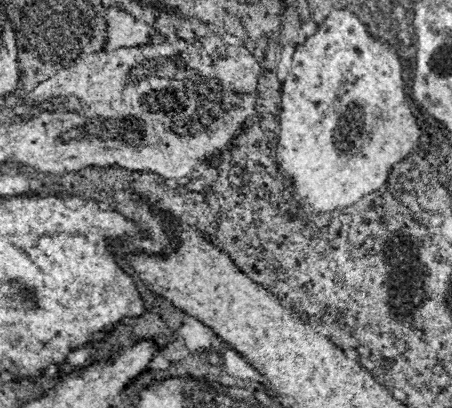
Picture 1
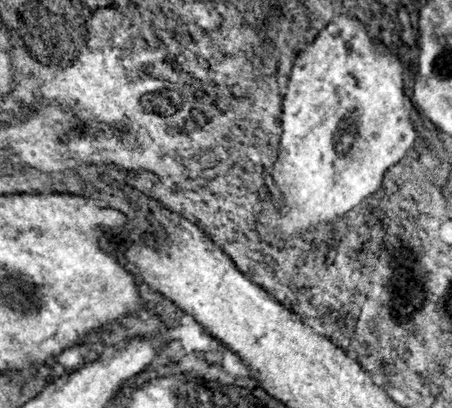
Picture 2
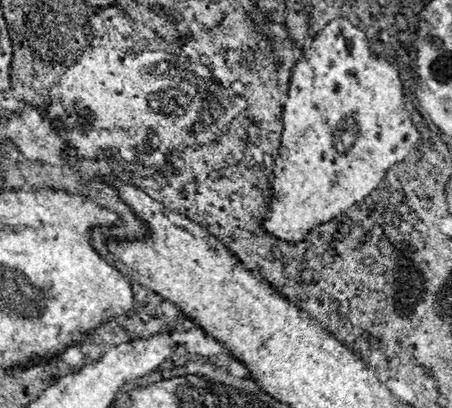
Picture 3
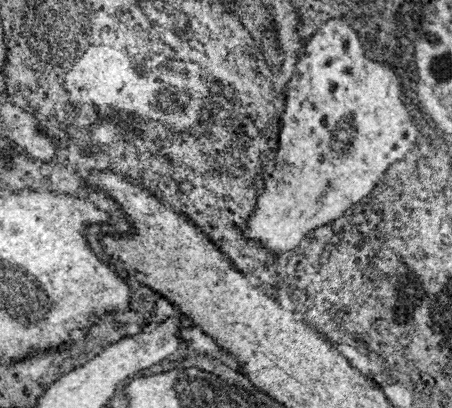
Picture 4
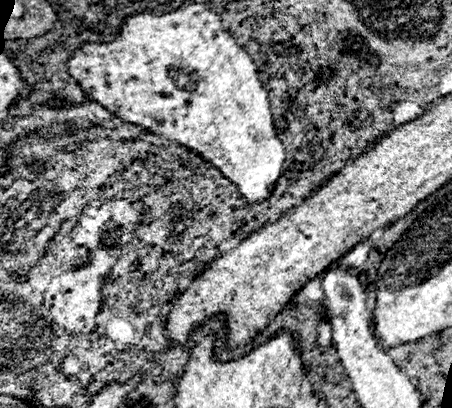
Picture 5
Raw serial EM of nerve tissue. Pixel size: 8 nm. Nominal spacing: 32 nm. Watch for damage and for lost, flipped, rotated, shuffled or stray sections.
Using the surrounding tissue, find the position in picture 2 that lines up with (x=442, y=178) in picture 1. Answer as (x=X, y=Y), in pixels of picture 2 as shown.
(x=437, y=181)

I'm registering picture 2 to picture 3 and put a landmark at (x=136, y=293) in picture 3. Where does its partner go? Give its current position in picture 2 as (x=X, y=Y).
(x=138, y=291)

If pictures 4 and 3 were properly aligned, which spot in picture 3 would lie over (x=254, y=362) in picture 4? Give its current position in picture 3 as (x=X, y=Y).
(x=258, y=364)

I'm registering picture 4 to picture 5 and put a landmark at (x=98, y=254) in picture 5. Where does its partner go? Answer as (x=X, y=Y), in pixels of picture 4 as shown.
(x=148, y=91)

